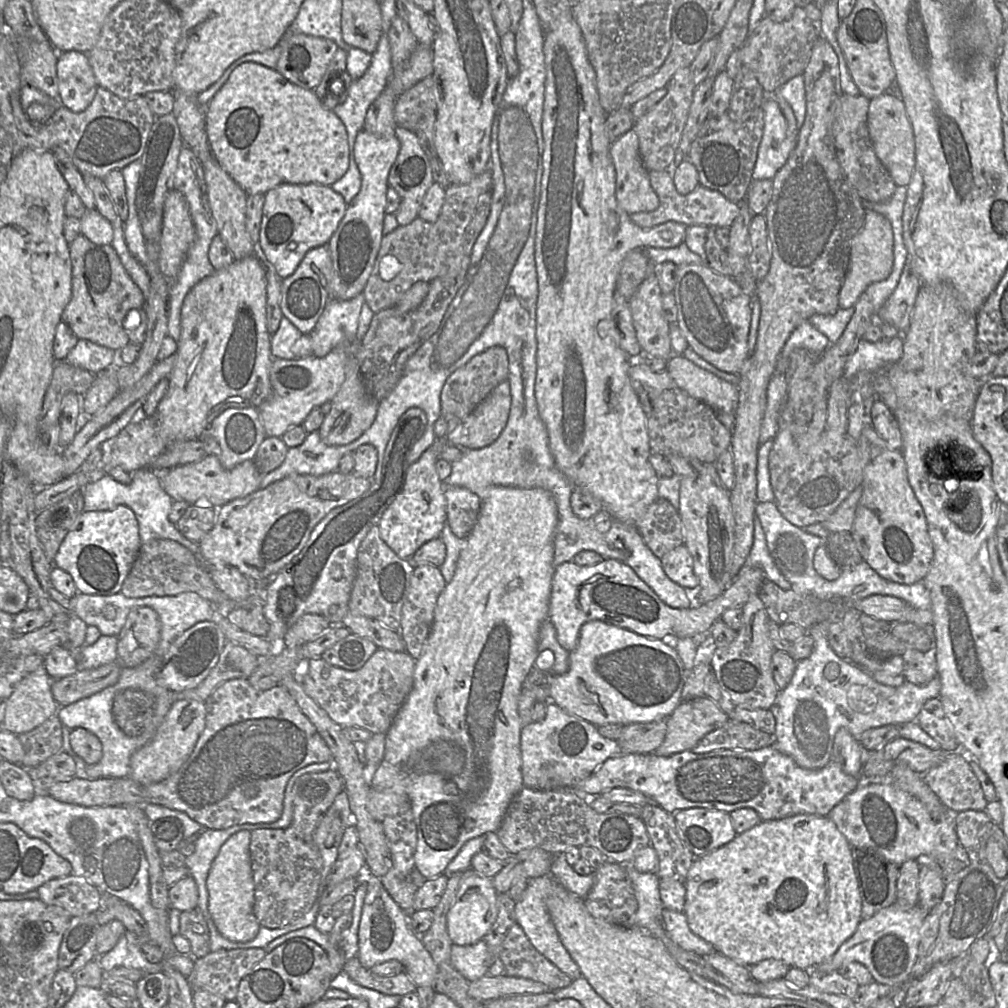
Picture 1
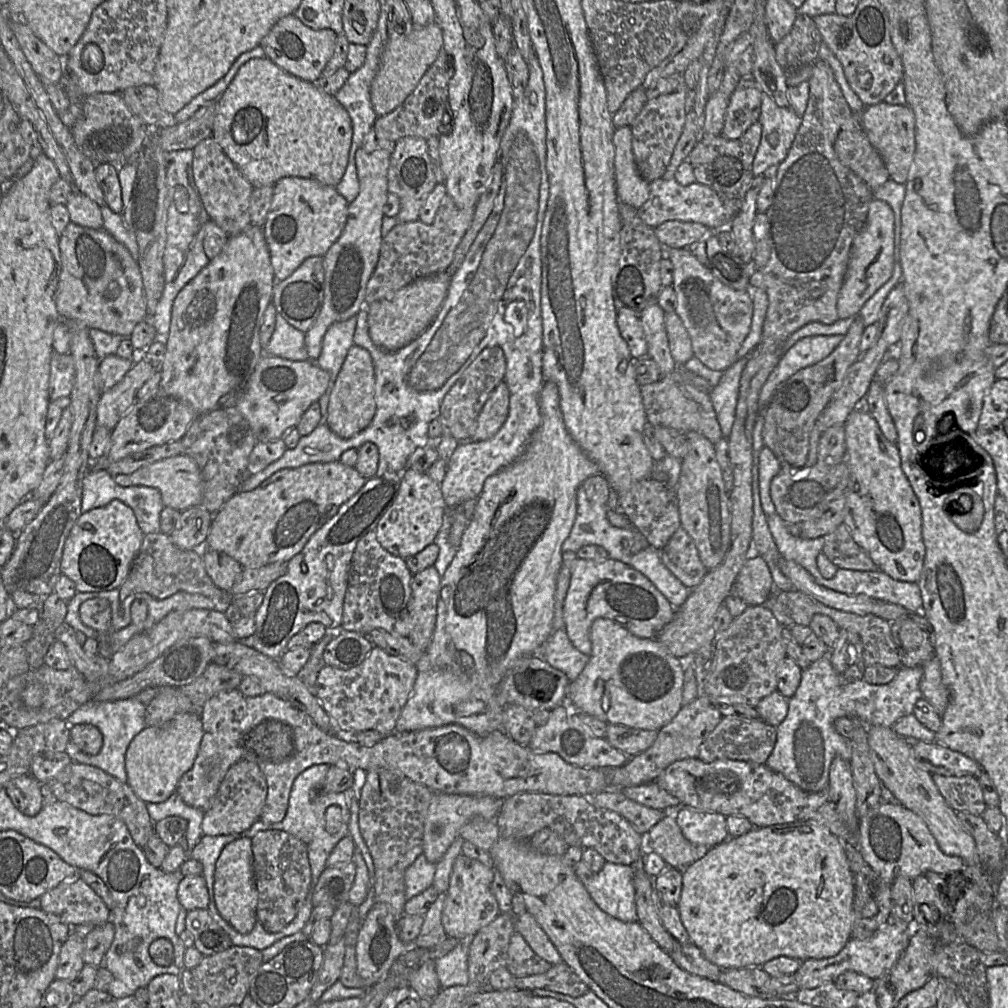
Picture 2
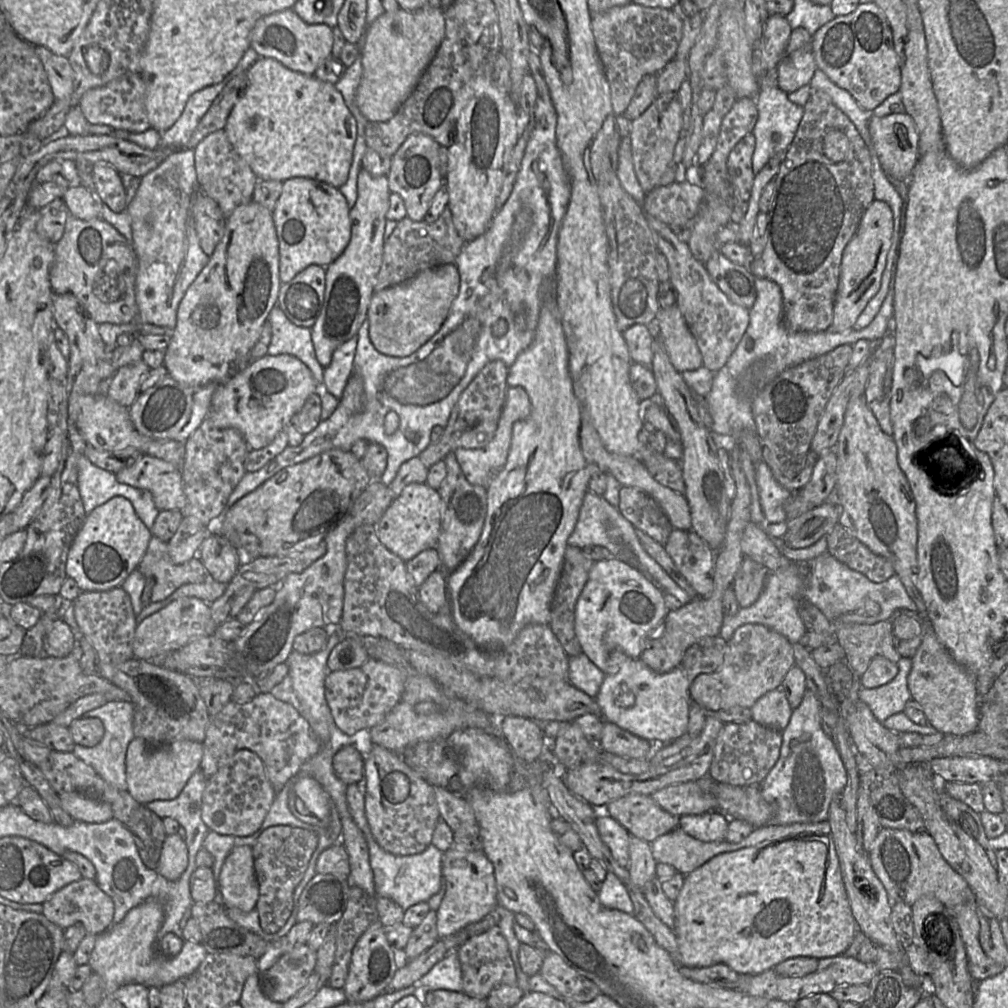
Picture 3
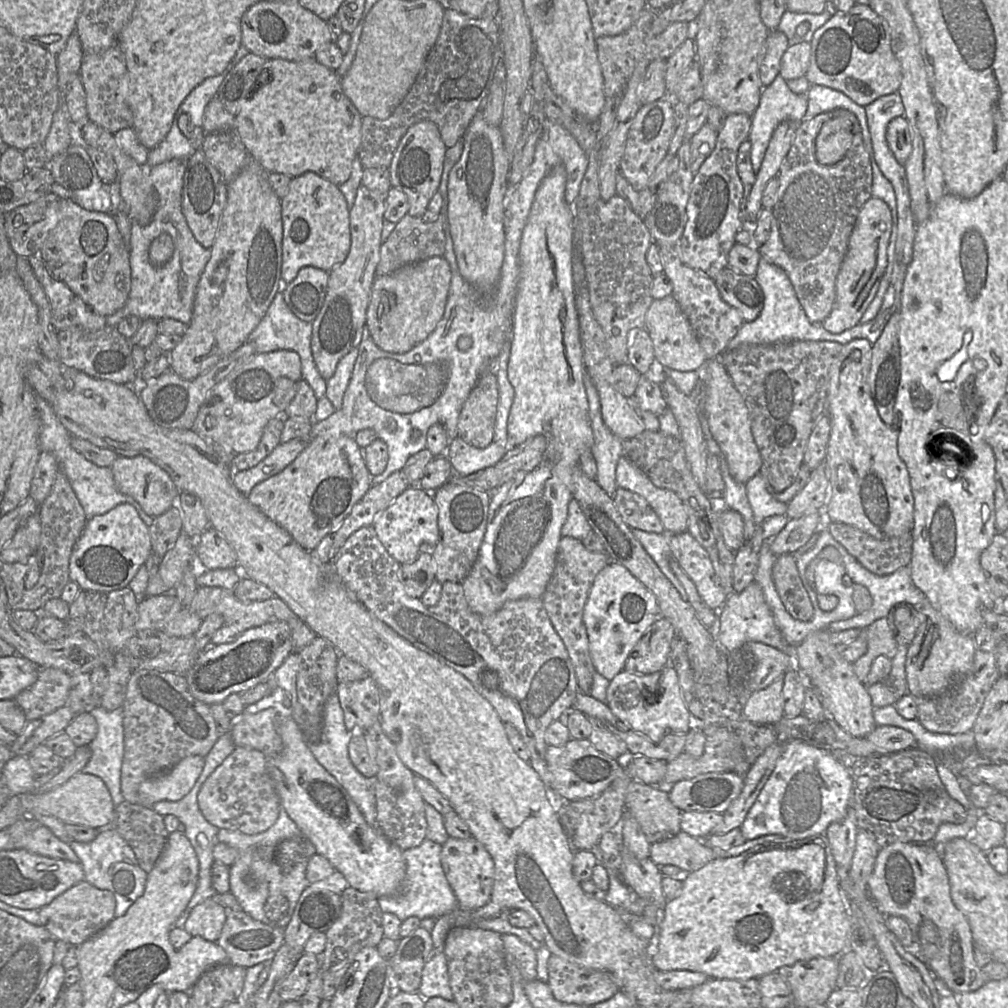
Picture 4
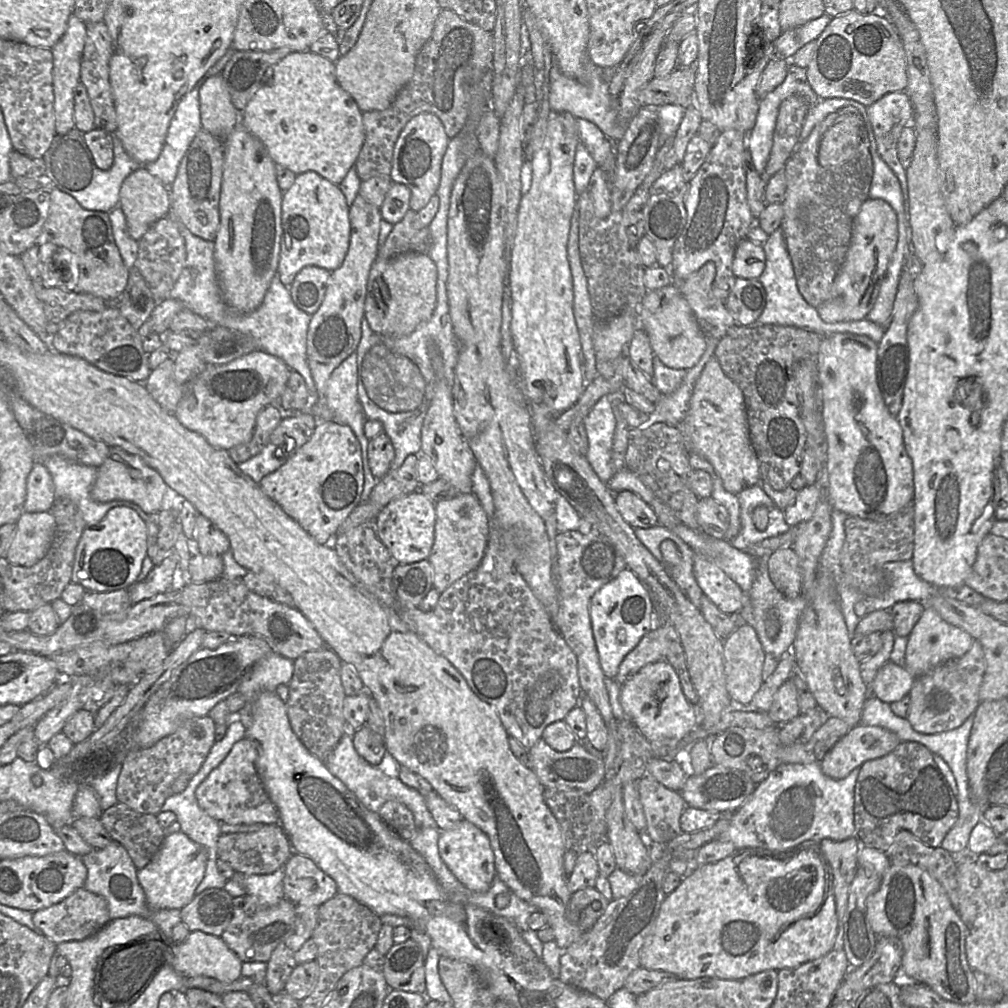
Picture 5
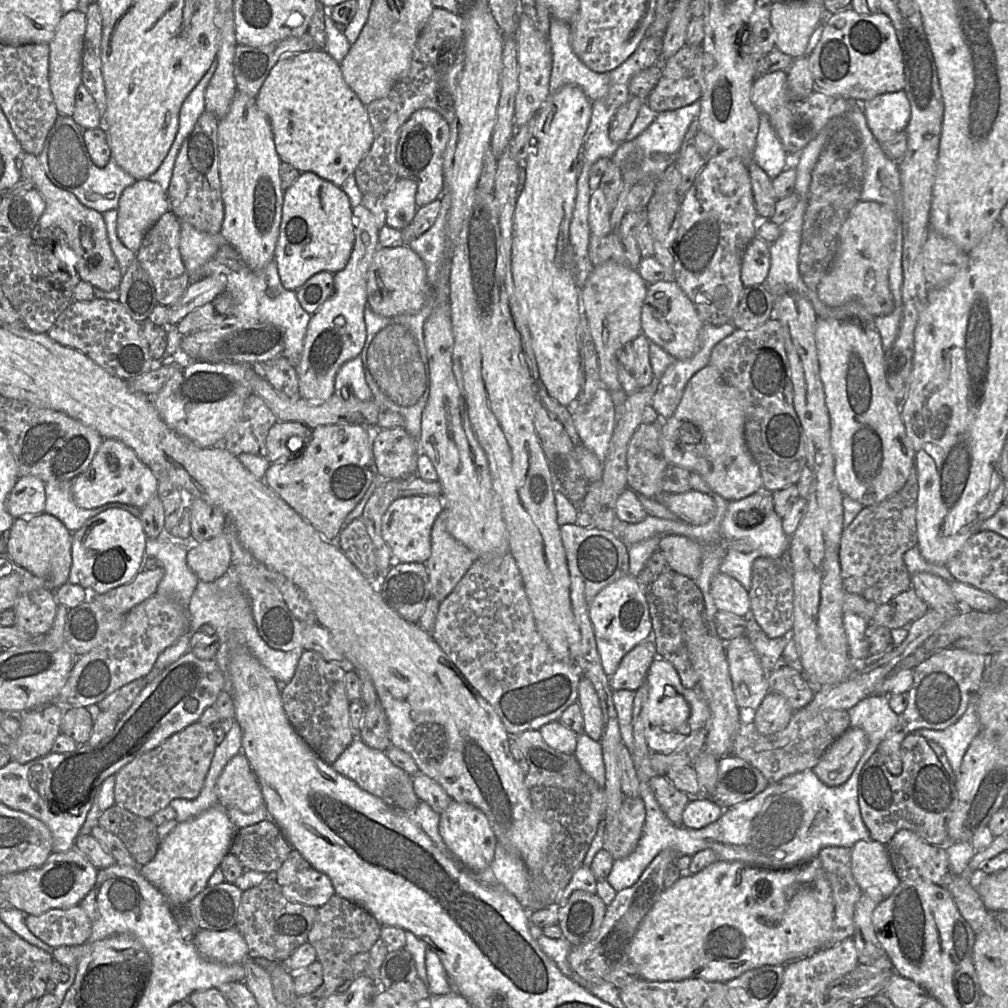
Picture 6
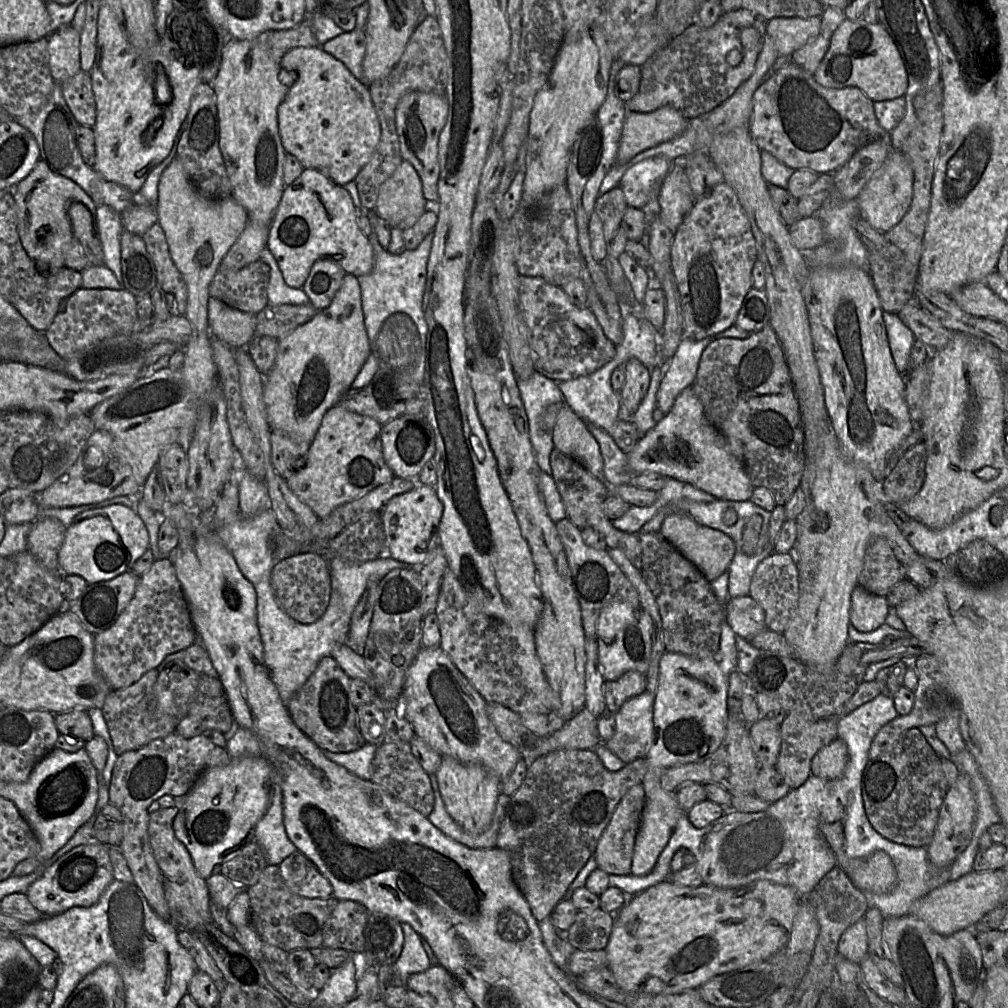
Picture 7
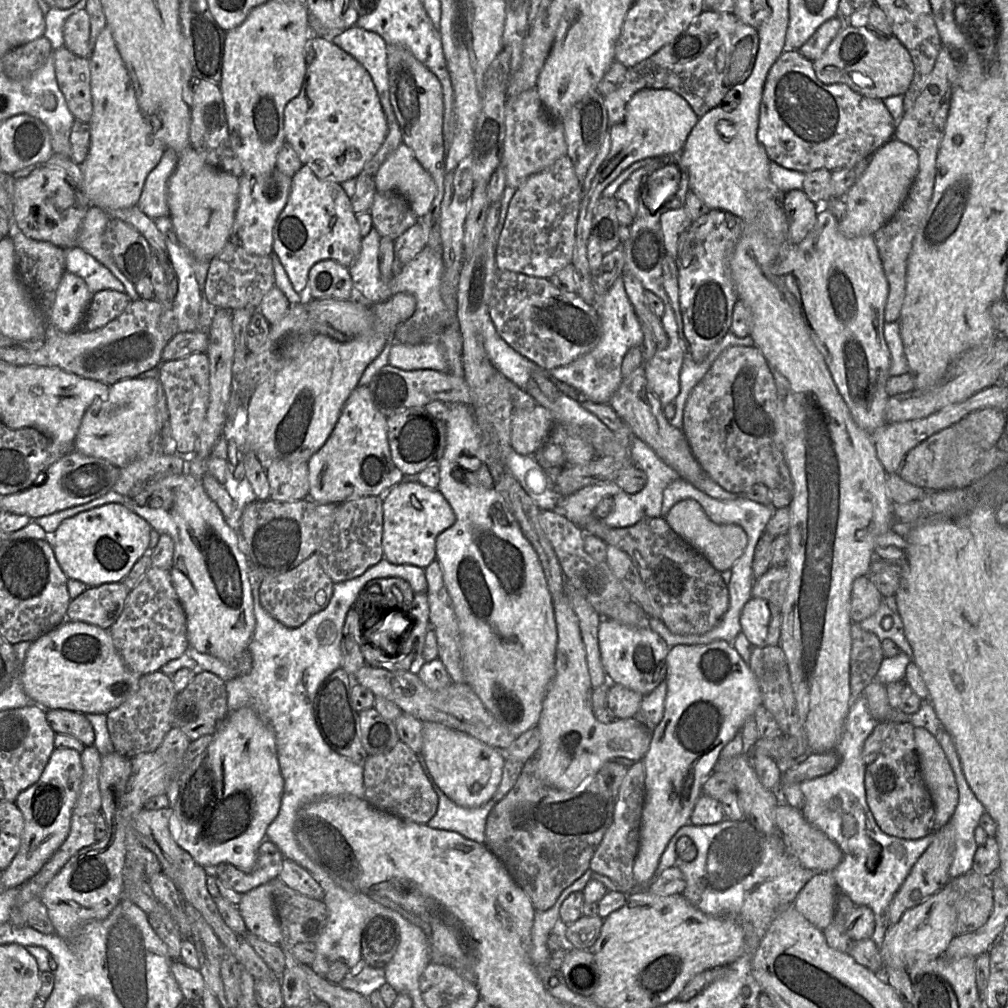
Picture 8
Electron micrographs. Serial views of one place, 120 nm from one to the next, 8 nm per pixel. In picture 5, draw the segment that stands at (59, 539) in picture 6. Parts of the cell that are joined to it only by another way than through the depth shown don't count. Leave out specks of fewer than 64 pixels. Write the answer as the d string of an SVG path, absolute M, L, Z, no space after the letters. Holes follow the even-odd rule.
M49 511L25 512L16 522L16 530L7 547L5 557L15 565L31 567L49 551L56 521Z

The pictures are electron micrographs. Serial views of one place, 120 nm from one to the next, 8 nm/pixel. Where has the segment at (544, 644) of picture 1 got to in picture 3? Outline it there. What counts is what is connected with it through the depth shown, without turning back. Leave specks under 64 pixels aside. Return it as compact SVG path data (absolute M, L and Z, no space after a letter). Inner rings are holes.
M583 653L568 659L568 681L588 696L595 698L605 674Z

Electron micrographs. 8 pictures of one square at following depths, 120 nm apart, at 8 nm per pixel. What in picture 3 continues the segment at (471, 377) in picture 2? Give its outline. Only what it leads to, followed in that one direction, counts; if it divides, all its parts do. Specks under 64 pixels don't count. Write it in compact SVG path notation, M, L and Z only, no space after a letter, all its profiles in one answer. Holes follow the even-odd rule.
M493 360L475 375L460 394L444 427L441 438L436 443L430 443L418 457L429 469L433 464L442 460L449 452L459 447L481 448L492 439L505 402L508 367L501 360Z

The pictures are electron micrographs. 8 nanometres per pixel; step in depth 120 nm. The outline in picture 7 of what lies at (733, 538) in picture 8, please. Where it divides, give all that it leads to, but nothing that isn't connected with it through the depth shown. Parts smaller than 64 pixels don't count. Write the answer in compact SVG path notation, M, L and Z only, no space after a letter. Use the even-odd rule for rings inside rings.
M684 513L668 514L662 522L660 533L693 563L709 582L714 581L727 571L735 555L735 543L728 535L719 530L700 525Z

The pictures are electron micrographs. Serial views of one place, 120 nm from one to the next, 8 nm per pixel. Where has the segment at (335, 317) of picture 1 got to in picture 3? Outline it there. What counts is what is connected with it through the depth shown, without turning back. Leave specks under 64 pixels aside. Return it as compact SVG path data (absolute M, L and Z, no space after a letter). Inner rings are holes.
M358 336L338 346L332 354L330 364L324 368L322 391L327 391L339 401L350 376L353 374L354 357Z

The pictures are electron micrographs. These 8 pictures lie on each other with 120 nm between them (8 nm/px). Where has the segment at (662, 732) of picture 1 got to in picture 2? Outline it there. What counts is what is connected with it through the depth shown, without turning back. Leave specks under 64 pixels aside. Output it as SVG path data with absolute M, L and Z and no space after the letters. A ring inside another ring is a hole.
M608 724L605 739L629 757L646 751L656 740L658 731Z

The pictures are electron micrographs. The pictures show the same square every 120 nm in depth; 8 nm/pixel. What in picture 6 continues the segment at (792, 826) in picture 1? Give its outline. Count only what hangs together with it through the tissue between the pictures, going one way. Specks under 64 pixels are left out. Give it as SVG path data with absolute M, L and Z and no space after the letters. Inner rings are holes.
M818 855L783 870L718 860L664 888L632 940L629 962L638 969L640 980L704 979L725 983L750 969L785 965L824 948L832 931L833 912L832 890Z

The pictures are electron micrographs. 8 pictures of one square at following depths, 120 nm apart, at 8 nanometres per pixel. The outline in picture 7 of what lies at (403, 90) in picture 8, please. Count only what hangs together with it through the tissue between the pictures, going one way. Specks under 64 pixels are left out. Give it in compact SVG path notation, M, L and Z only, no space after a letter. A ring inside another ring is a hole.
M411 91L404 94L396 106L396 127L399 136L400 154L417 171L426 199L426 210L438 214L438 180L440 173L438 143L446 123L448 103L445 94L436 92Z

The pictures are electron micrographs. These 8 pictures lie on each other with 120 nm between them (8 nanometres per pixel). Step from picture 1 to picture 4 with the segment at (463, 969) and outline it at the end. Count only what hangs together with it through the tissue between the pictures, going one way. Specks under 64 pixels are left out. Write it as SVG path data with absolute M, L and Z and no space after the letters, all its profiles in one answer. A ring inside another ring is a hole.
M433 947L432 954L424 965L421 984L418 991L409 993L418 993L423 998L441 997L448 1001L454 1000L449 983L447 959L443 951L438 951Z

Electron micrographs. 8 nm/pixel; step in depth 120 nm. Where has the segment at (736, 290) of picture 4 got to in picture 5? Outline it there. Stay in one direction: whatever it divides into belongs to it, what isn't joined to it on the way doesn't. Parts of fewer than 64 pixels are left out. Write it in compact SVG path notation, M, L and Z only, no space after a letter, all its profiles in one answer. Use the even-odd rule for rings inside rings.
M736 277L725 305L736 324L751 327L762 313L766 304L763 285L756 279Z

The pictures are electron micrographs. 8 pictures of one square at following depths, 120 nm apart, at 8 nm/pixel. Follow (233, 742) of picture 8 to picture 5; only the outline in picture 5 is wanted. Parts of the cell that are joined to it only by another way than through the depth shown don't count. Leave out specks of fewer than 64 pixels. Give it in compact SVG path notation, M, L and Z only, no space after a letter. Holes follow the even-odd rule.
M182 831L165 836L153 859L137 871L137 878L145 893L148 906L155 910L181 910L189 904L204 877L206 862L205 849Z

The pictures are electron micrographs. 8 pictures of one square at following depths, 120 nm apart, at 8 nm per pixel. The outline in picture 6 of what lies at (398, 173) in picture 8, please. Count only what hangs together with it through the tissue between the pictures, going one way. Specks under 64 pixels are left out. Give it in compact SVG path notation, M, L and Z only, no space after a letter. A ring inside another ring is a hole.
M398 178L385 194L386 224L403 230L412 222L418 209L416 204L417 183L408 178Z

